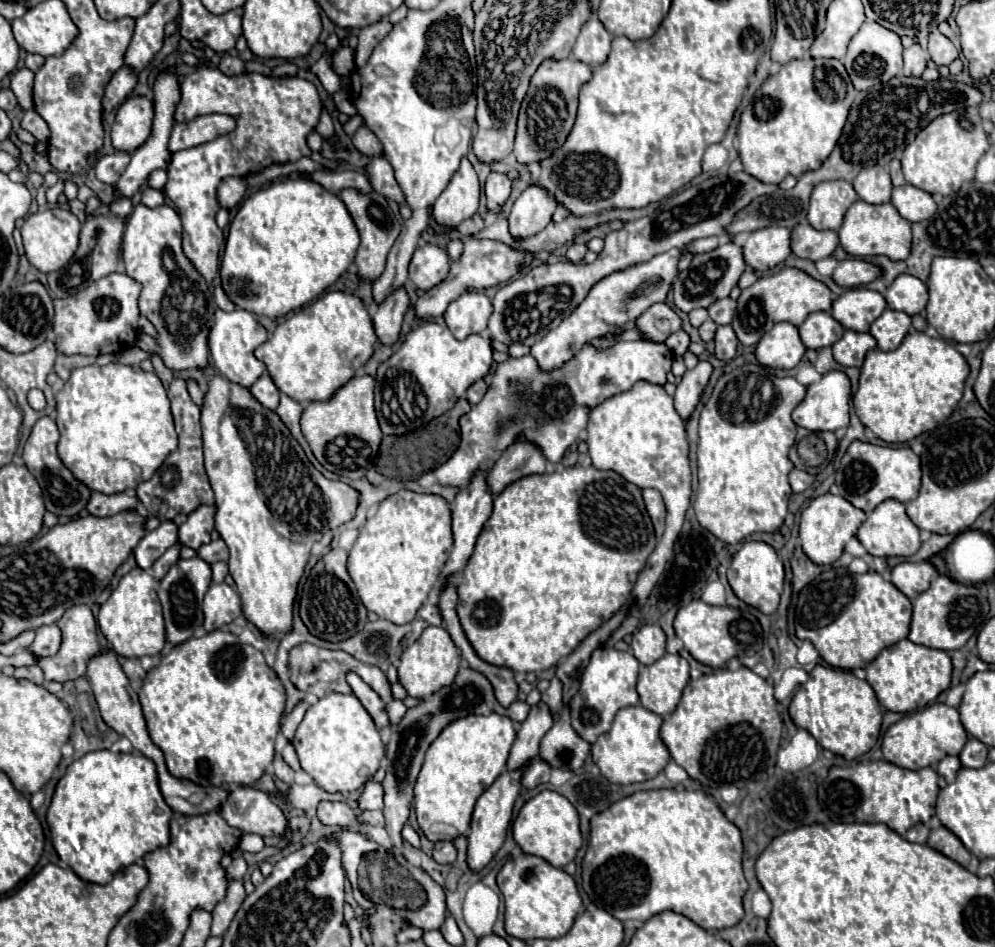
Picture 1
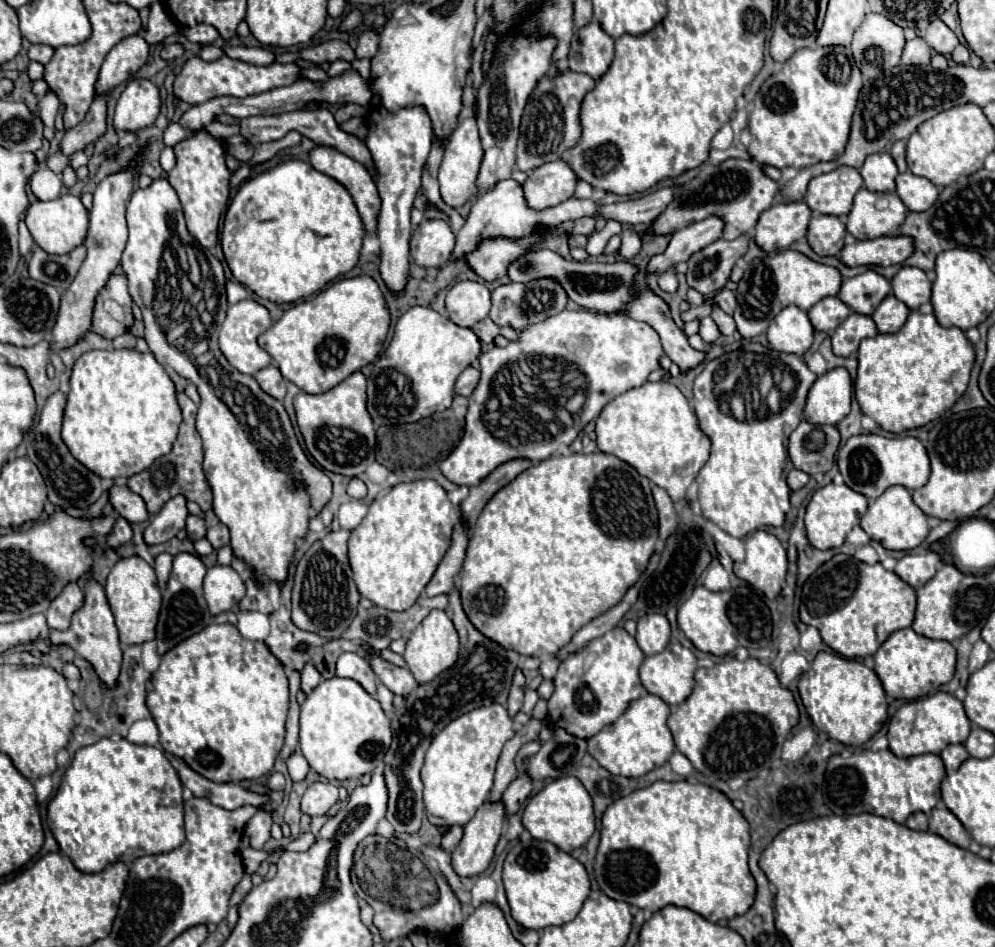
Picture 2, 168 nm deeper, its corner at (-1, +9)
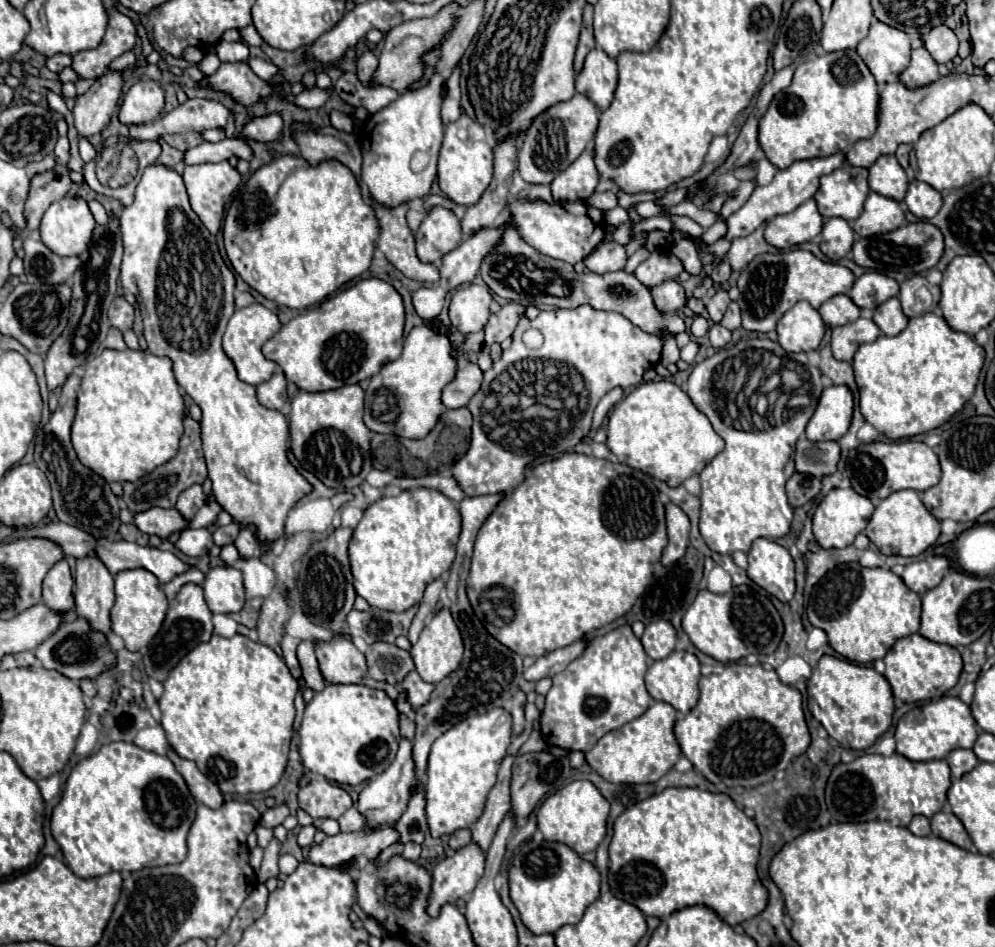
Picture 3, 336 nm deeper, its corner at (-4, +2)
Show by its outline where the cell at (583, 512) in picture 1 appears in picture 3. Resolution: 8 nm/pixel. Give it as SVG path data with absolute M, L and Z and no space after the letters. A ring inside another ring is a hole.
M568 452L562 458L556 458L556 460L530 468L524 482L510 496L500 500L496 510L482 524L478 538L476 538L476 546L474 546L470 576L466 580L468 598L476 612L476 618L486 626L486 630L492 636L496 636L496 640L500 640L500 644L504 644L506 648L510 648L512 652L522 654L522 656L532 656L532 658L546 656L548 652L552 652L556 648L564 648L564 646L580 640L584 634L592 632L596 628L602 628L602 626L614 622L616 618L624 616L632 608L636 598L650 584L654 564L660 560L666 544L668 544L668 538L666 538L666 524L664 524L664 504L660 502L660 494L648 474L644 474L636 468L630 468L626 464L620 464L620 462L610 462L610 460L600 460L594 456L578 454L578 452Z

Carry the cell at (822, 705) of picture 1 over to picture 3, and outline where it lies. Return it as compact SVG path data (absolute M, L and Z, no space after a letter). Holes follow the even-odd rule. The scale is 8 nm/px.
M822 656L808 680L808 708L828 736L842 748L866 750L890 728L894 696L888 680L872 666L852 664L836 656Z

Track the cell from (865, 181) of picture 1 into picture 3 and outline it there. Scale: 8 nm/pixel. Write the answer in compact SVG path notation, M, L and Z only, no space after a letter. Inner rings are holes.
M880 156L870 168L868 184L874 192L888 196L892 200L902 200L908 190L908 178L904 168L898 164L896 156Z

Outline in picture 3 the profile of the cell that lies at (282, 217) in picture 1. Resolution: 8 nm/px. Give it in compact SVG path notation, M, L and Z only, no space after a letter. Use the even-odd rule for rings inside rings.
M286 154L258 168L234 194L222 230L226 254L248 286L278 306L304 310L322 302L370 268L380 222L372 206L364 202L356 176L344 164L338 160L324 160L312 166L300 156Z

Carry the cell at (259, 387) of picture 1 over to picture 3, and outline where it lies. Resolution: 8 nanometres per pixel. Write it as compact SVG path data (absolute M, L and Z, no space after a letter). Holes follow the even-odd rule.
M280 368L274 372L274 376L268 382L258 384L256 390L258 390L260 404L264 404L266 408L272 408L272 410L280 410L280 412L286 410L286 404L288 404L286 376Z

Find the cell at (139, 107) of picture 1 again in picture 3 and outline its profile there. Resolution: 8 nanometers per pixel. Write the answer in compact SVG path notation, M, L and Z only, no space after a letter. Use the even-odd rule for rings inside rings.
M138 80L120 106L122 124L146 124L158 118L164 108L164 90L154 80Z

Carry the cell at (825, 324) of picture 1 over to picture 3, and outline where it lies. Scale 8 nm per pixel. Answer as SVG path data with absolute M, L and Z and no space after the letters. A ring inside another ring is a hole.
M840 294L840 296L834 296L830 300L826 300L818 312L822 314L824 322L830 326L830 328L836 328L836 326L844 326L844 324L850 324L854 322L858 316L860 316L860 308L850 300L850 296L846 294Z

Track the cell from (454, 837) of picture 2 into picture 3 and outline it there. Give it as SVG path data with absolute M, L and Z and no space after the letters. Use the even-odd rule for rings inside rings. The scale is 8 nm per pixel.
M462 828L462 830L456 830L452 836L450 836L450 848L458 850L458 848L464 848L472 842L470 838L470 830L468 828Z

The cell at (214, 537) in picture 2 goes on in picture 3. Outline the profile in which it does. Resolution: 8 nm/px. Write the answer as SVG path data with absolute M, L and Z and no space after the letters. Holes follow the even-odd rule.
M232 522L232 524L228 524L228 526L218 526L218 528L214 530L214 542L216 542L218 546L232 544L232 542L236 540L238 532L240 532L240 524L238 524L238 522Z

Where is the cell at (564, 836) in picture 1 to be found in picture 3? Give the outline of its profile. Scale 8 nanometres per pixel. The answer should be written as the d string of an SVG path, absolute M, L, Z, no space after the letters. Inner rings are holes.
M576 780L564 786L560 792L554 796L546 798L544 804L540 806L536 818L538 818L538 828L542 830L546 840L552 842L562 842L570 846L578 854L586 854L598 848L598 844L606 836L606 824L608 824L608 812L610 804L604 800L600 790L588 782L588 780Z

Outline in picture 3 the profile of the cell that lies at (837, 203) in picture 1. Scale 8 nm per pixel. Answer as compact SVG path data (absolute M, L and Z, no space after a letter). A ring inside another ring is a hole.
M842 166L820 178L820 188L814 200L824 218L840 216L852 222L860 216L868 192L868 170Z

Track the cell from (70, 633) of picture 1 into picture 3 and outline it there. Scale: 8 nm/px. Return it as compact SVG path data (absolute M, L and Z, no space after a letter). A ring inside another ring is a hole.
M58 560L46 574L42 584L44 602L56 612L68 612L74 606L72 574L66 560Z

